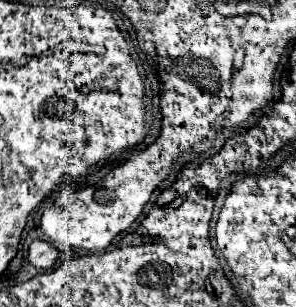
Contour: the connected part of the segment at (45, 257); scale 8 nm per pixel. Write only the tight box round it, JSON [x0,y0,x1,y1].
[29,240,57,268]

